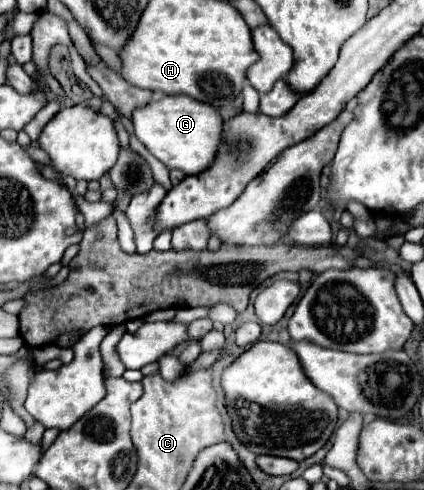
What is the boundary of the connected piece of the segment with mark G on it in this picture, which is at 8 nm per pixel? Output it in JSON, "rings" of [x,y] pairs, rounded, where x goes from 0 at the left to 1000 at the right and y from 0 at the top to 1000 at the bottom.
{"rings":[[[436,192],[380,196],[356,204],[347,216],[314,224],[309,249],[318,261],[318,278],[370,327],[380,327],[399,347],[417,343],[436,355],[469,355],[474,347],[483,347],[493,331],[502,331],[521,294],[526,241],[517,224],[498,220],[483,208],[441,200]]]}

